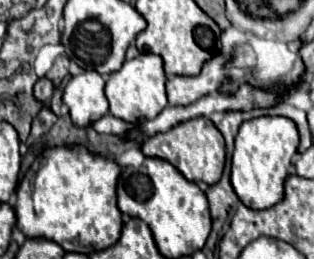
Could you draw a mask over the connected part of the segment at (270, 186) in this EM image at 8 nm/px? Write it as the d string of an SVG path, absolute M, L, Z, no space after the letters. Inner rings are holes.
M260 116L246 120L240 126L240 132L236 136L236 150L232 156L232 186L238 198L252 210L266 210L274 204L278 204L284 198L284 182L288 176L288 168L292 164L292 156L298 148L298 130L296 124L282 116Z

